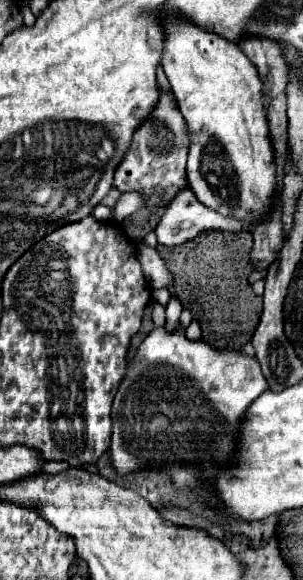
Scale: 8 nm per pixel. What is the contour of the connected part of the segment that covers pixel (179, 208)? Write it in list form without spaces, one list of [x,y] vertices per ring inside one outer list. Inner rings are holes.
[[[190,187],[180,191],[170,206],[167,208],[164,216],[160,218],[160,222],[155,228],[158,242],[164,246],[176,246],[176,244],[184,244],[186,240],[192,240],[196,234],[200,234],[202,230],[226,230],[226,232],[240,232],[244,228],[248,228],[250,224],[246,220],[238,220],[234,216],[222,216],[220,212],[204,206],[200,200],[196,200],[194,192]]]

